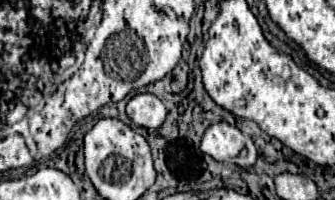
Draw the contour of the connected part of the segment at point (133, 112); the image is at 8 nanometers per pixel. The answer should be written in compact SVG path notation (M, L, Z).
M152 93L134 95L126 105L126 113L134 125L146 129L158 129L166 119L164 103Z

